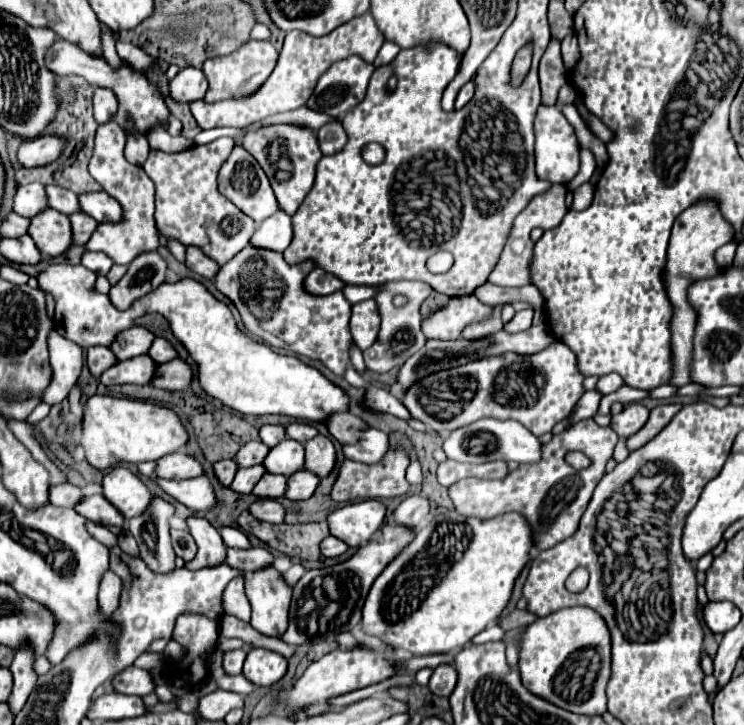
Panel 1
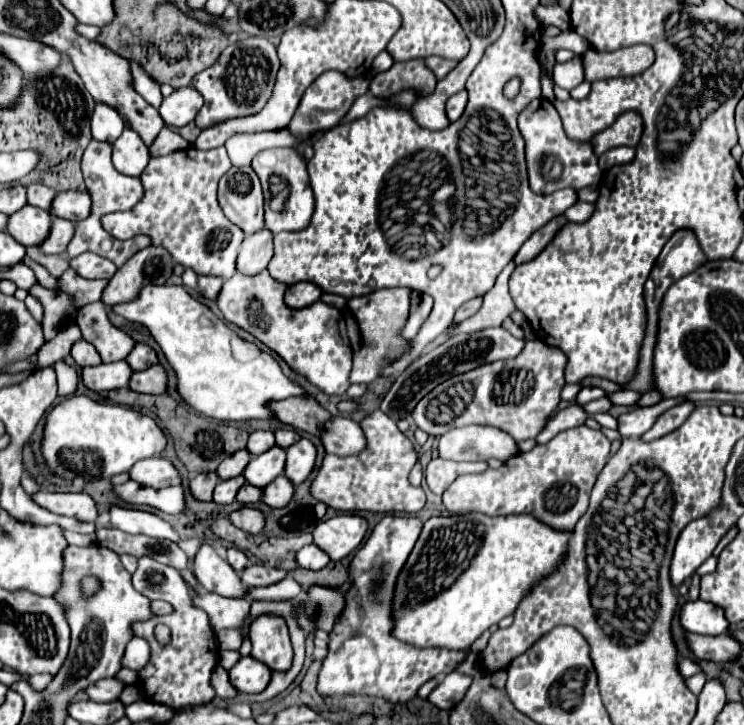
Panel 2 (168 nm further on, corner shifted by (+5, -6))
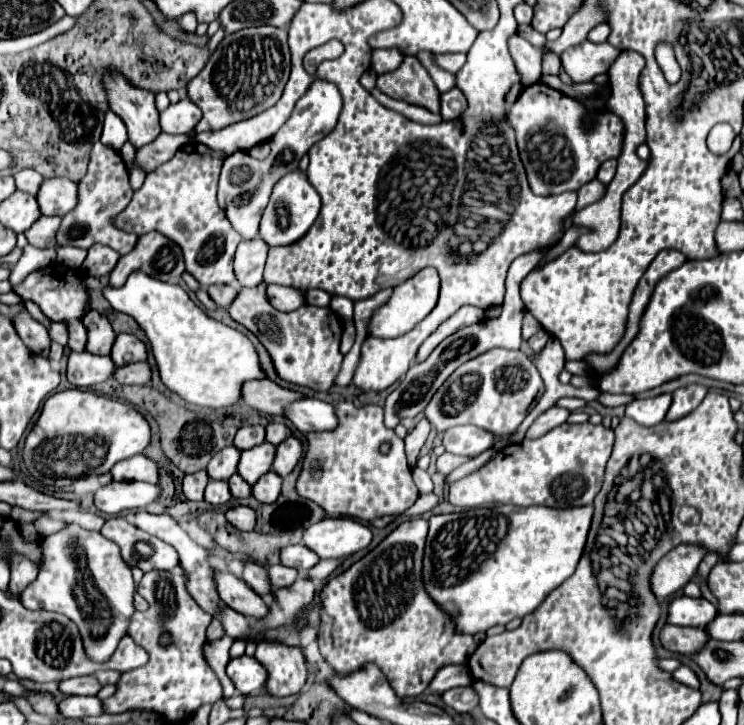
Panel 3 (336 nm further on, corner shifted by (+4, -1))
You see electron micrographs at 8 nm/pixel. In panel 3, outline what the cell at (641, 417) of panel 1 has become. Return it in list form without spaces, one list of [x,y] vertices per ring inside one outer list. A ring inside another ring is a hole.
[[[660,394],[646,400],[632,400],[626,406],[626,416],[634,418],[642,426],[654,426],[664,420],[672,404],[672,394]]]

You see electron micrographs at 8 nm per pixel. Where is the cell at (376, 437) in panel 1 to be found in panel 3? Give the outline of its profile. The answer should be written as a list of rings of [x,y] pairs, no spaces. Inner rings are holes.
[[[302,398],[290,402],[286,406],[286,418],[304,434],[336,428],[336,416],[332,404],[314,398]]]

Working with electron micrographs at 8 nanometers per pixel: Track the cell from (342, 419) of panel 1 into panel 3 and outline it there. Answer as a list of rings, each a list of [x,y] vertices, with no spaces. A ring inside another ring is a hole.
[[[268,378],[250,380],[242,384],[242,402],[258,410],[260,414],[270,414],[270,416],[284,414],[284,406],[298,398],[302,398],[300,392],[280,388],[276,382]]]

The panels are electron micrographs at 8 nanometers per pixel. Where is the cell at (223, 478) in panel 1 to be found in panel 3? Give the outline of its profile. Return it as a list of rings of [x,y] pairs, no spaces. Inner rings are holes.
[[[204,470],[184,476],[184,480],[182,480],[184,496],[186,496],[188,500],[204,500],[204,488],[206,488],[208,480],[210,480],[210,478],[208,478],[208,474],[206,474]]]

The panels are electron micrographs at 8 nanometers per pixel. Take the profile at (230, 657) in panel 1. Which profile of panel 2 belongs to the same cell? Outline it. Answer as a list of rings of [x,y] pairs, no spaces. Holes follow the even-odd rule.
[[[221,651],[221,655],[219,655],[219,665],[229,671],[239,659],[241,659],[239,651]]]

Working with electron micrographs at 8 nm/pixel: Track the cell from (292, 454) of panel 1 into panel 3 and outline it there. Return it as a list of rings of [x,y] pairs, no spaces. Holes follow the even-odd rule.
[[[262,442],[260,446],[244,450],[240,454],[238,474],[246,478],[246,482],[250,482],[252,486],[260,476],[264,476],[272,468],[274,452],[276,452],[276,446],[272,446],[270,442]]]

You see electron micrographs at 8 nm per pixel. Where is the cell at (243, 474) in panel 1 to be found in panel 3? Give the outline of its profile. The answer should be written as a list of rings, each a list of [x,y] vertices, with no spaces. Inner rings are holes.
[[[224,480],[216,482],[208,482],[206,490],[204,490],[204,500],[208,504],[214,504],[214,506],[220,506],[220,504],[226,504],[230,500],[230,490],[228,490],[228,484]]]

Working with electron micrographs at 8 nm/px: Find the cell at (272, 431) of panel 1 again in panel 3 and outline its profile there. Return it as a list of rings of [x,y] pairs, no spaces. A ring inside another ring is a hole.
[[[244,426],[234,436],[234,446],[238,450],[248,450],[264,442],[264,426]]]

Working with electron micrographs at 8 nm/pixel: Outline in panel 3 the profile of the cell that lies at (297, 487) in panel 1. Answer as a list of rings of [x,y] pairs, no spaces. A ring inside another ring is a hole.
[[[270,470],[252,486],[252,496],[258,502],[274,502],[280,494],[280,488],[282,488],[282,478],[274,474],[274,470]]]

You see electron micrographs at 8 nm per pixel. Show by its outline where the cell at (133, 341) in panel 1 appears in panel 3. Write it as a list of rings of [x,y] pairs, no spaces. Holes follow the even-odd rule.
[[[90,310],[84,316],[84,326],[88,330],[86,350],[90,354],[110,354],[110,348],[116,338],[110,322],[102,314],[98,314],[96,310]]]

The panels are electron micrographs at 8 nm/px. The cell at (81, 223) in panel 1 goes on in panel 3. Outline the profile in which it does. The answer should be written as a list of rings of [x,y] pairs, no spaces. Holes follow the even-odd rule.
[[[42,216],[30,230],[26,230],[26,238],[36,248],[56,248],[56,230],[60,226],[58,216]]]

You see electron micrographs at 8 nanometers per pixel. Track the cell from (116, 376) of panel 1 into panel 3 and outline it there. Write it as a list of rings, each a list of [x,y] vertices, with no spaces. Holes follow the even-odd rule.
[[[72,352],[68,356],[68,382],[78,388],[104,382],[114,370],[116,366],[108,356],[96,356],[90,352]]]

